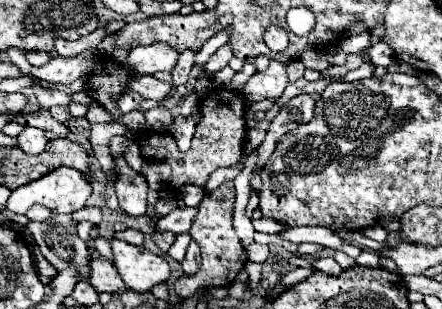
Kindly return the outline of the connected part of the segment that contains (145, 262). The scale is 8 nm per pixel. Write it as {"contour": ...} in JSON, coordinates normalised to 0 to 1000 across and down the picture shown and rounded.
{"contour":[[[253,773],[258,858],[281,903],[285,929],[308,948],[330,948],[357,916],[376,916],[385,896],[380,845],[362,825],[330,812],[326,799],[308,799],[267,773]]]}

